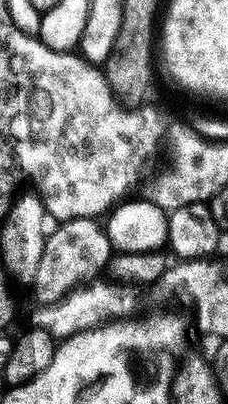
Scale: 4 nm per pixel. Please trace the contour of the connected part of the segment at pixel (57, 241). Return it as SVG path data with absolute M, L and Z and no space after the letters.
M78 216L76 220L66 220L58 223L56 230L47 238L47 246L43 246L43 259L39 261L39 270L35 270L35 278L31 285L33 296L38 305L57 304L69 296L75 289L96 281L100 272L106 271L111 259L111 245L104 227L96 219Z

